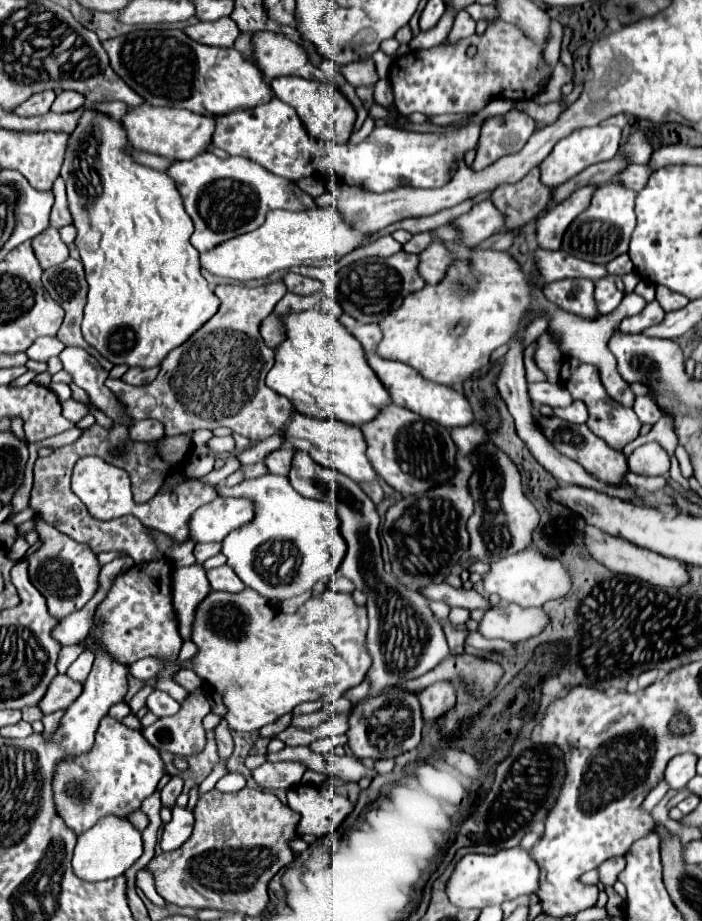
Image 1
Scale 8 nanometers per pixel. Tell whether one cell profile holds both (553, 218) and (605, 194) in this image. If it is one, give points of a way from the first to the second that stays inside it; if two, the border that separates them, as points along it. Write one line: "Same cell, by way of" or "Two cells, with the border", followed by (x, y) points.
Two cells, with the border (561, 248), (561, 242), (566, 229), (590, 204), (597, 186)

